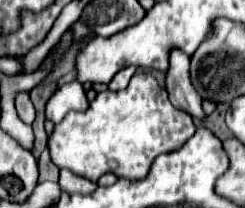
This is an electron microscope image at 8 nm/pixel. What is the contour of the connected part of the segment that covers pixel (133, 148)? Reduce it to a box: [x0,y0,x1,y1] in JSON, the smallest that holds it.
[47,73,195,181]

